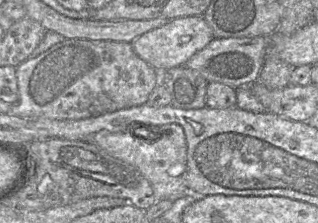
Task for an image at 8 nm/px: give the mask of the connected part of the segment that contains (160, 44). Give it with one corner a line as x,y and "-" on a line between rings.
188,16
170,20
167,24
153,29
131,42
135,53
154,69
167,69
184,65
195,53
206,47
214,35
203,16

